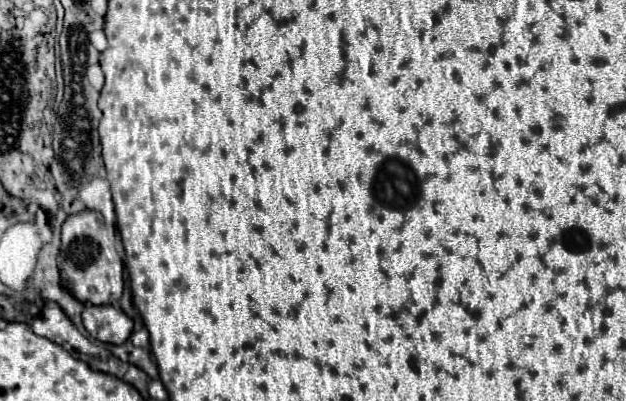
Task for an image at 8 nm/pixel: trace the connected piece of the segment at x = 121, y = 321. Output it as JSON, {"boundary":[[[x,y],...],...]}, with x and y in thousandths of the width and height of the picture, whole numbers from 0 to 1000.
{"boundary":[[[136,763],[133,813],[168,858],[196,858],[212,828],[212,798],[184,763]]]}

